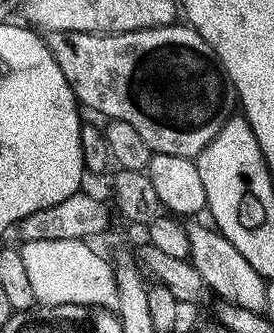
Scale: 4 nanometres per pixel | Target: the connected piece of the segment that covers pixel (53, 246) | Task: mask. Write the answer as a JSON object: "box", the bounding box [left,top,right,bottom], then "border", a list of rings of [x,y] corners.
{"box":[20,239,118,308],"border":[[[80,239],[36,240],[25,243],[20,253],[26,275],[36,300],[44,306],[78,304],[87,308],[118,305],[114,268],[90,247],[91,243]]]}

